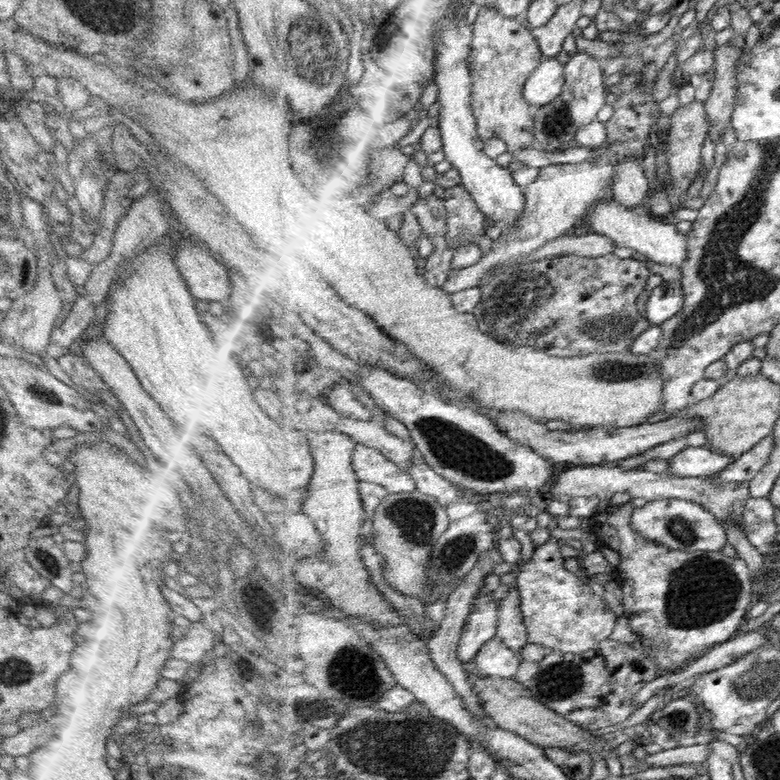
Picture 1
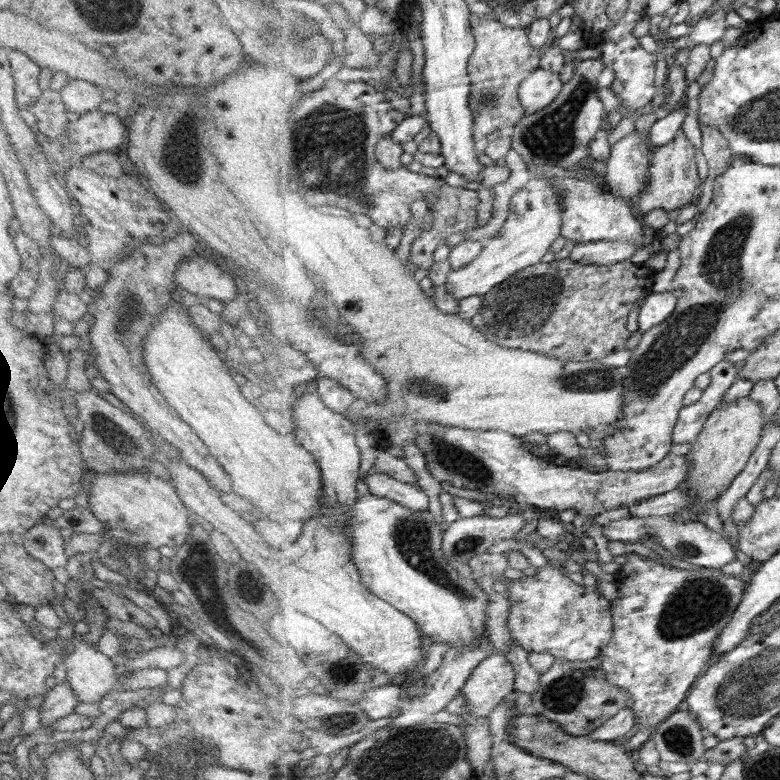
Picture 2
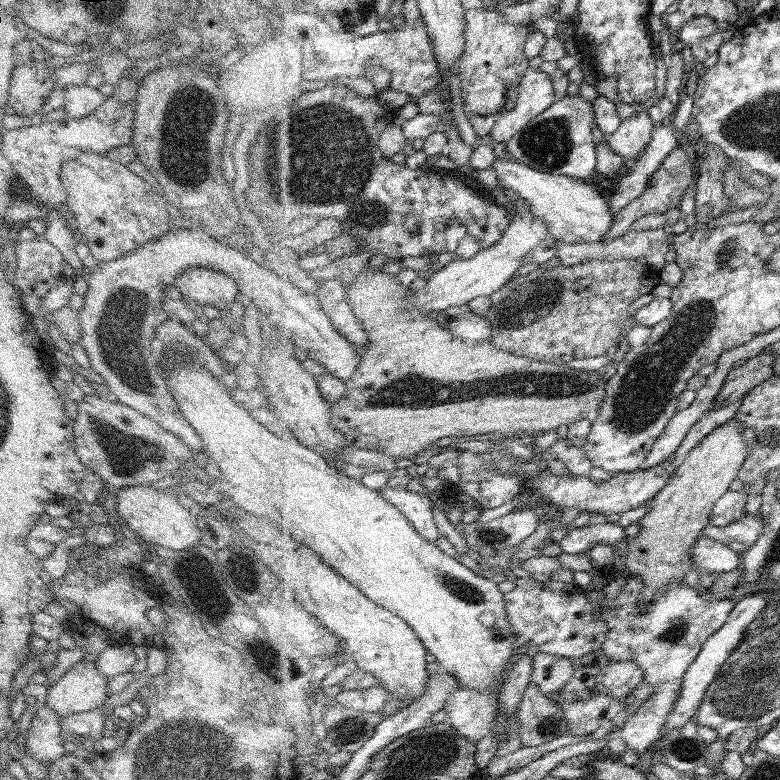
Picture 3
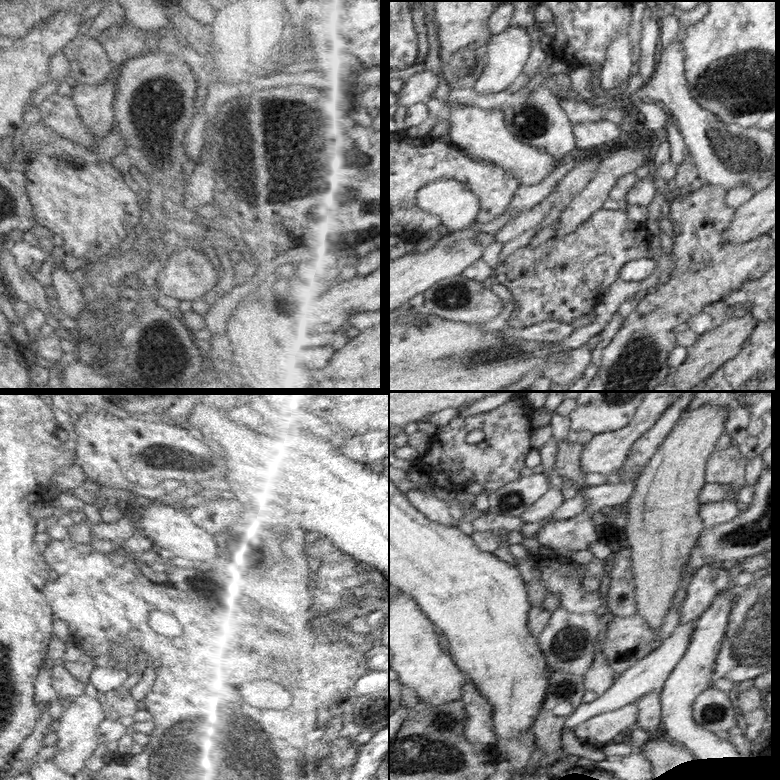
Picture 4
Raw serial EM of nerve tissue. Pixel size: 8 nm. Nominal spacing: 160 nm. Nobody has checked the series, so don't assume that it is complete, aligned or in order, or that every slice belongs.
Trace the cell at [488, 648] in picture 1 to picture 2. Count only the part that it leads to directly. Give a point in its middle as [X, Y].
[495, 678]

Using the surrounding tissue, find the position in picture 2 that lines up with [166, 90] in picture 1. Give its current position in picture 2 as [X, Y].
[169, 83]

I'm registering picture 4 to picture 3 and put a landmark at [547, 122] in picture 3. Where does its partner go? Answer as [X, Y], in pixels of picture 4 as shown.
[525, 85]

